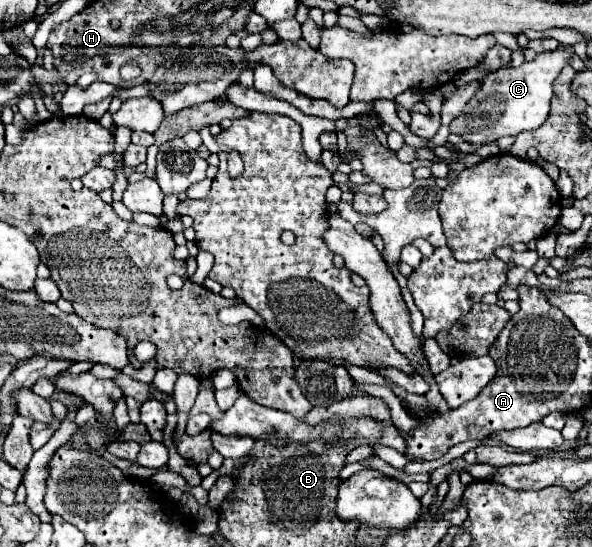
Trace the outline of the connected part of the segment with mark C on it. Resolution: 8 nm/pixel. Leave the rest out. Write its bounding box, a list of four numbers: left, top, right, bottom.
[450,49,570,145]

